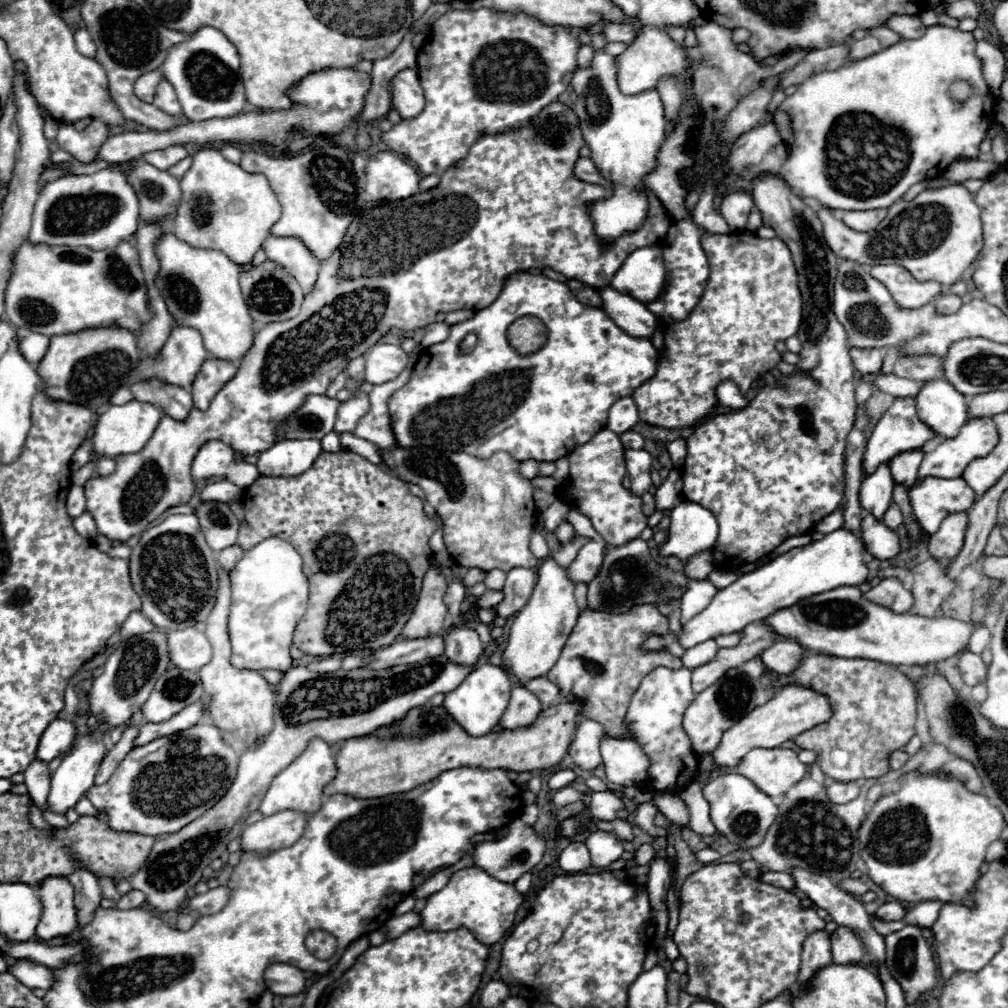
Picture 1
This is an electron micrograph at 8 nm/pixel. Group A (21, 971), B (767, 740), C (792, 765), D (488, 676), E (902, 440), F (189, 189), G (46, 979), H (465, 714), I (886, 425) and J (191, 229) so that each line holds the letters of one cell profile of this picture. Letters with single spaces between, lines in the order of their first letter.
A G
B
C
D H
E I
F J

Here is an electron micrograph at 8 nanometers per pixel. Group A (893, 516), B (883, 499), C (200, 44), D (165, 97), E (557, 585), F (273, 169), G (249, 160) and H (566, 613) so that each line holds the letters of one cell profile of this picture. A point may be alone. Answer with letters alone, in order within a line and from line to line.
A
B
C
D
E H
F G

